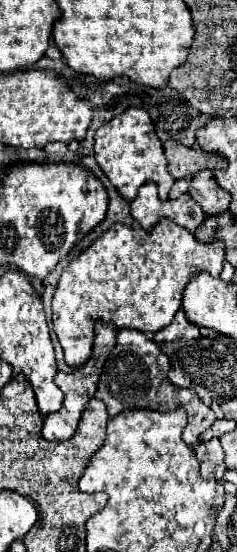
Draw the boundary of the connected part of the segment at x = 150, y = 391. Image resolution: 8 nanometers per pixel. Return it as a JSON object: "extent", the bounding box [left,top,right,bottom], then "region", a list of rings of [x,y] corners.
{"extent":[96,328,216,444],"region":[[[130,328],[118,330],[116,338],[118,342],[104,364],[100,384],[96,390],[96,398],[100,398],[106,404],[110,418],[132,408],[146,408],[146,410],[156,410],[156,412],[172,412],[176,408],[184,408],[188,414],[188,426],[182,432],[182,440],[186,444],[196,444],[200,434],[214,424],[216,420],[214,412],[204,402],[200,402],[196,392],[170,384],[168,380],[170,360],[164,356],[164,352],[156,346],[154,340]]]}

